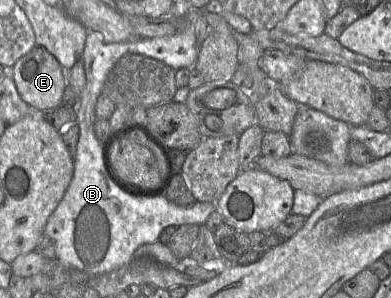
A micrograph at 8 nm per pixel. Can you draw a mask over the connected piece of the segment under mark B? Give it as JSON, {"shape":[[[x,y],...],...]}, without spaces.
{"shape":[[[185,16],[180,18],[182,25],[179,31],[174,35],[162,37],[137,38],[126,42],[107,42],[100,32],[88,31],[81,56],[85,68],[86,85],[80,93],[77,103],[72,105],[76,110],[77,123],[80,128],[77,152],[74,157],[74,175],[63,199],[50,216],[45,228],[45,235],[55,242],[56,258],[78,270],[88,273],[105,273],[120,268],[133,261],[134,252],[140,246],[158,241],[160,234],[166,227],[183,224],[205,224],[211,213],[216,210],[216,204],[210,202],[196,201],[192,206],[182,207],[174,204],[167,197],[133,197],[123,192],[106,171],[103,144],[94,131],[94,123],[97,119],[95,113],[97,99],[103,92],[110,69],[122,56],[129,53],[146,55],[164,62],[175,70],[193,67],[198,55],[197,39],[187,18]]]}

